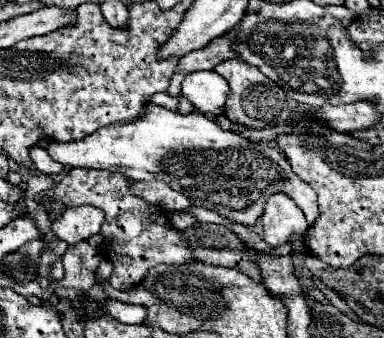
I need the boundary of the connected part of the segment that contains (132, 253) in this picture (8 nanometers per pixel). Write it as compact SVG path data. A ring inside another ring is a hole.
M70 169L64 179L56 187L48 189L46 195L40 199L42 207L50 217L50 223L56 221L68 207L92 205L104 211L104 252L114 265L114 271L110 275L110 283L114 289L134 287L138 281L142 281L142 277L146 277L148 269L154 265L182 265L194 261L190 243L184 233L170 223L170 213L144 201L142 197L136 197L130 189L132 183L134 181L130 181L122 173Z

